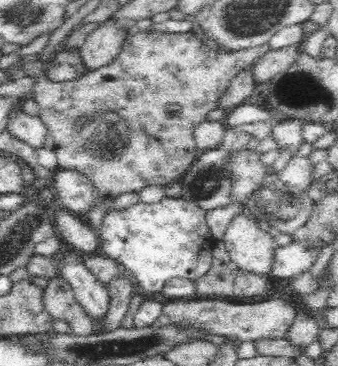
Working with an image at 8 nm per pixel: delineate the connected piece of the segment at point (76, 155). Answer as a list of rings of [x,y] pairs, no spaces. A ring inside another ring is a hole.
[[[149,29],[128,34],[121,49],[110,65],[66,82],[51,81],[41,69],[40,59],[34,54],[24,56],[21,62],[23,74],[33,78],[31,95],[40,106],[38,117],[46,131],[43,147],[54,150],[58,168],[81,172],[95,184],[93,206],[102,204],[104,198],[110,198],[111,205],[124,192],[138,193],[152,184],[166,187],[182,178],[200,154],[193,139],[196,125],[206,121],[208,114],[218,108],[218,102],[230,81],[271,50],[269,43],[266,43],[249,50],[228,53],[224,49],[214,51],[204,45],[194,31],[174,33]],[[172,103],[181,106],[177,115],[166,111],[166,106]]]

